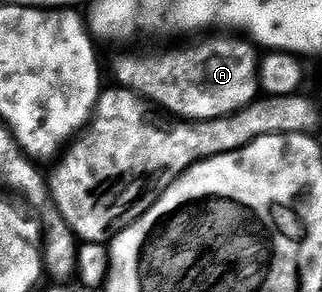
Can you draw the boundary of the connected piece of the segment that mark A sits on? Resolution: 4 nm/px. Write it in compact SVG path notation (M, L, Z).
M203 43L196 51L171 51L156 59L119 59L114 82L143 96L168 116L183 121L220 119L260 98L260 56L247 43Z

